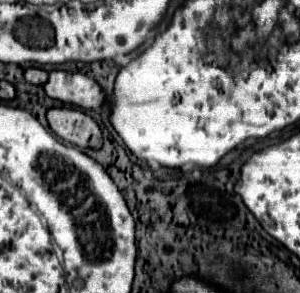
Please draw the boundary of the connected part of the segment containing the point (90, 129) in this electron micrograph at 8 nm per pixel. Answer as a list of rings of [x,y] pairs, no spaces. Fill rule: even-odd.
[[[53,107],[47,113],[49,127],[55,135],[77,147],[99,147],[103,145],[103,133],[95,119],[81,109]]]

